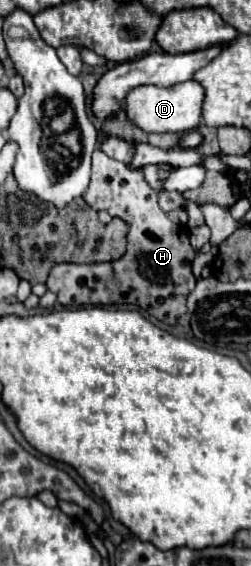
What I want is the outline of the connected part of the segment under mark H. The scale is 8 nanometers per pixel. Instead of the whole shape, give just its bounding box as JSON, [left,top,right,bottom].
[47,149,195,325]

